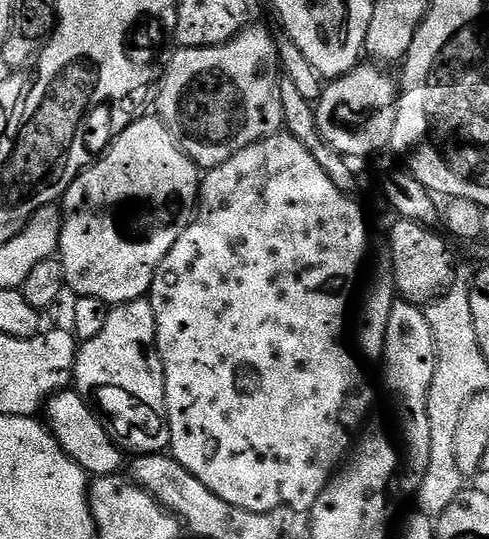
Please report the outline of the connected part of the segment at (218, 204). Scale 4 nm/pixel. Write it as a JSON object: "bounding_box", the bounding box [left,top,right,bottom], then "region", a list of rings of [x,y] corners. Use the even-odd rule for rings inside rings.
{"bounding_box":[149,130,397,514],"region":[[[281,130],[276,136],[245,146],[245,150],[233,154],[233,158],[221,162],[221,166],[210,169],[202,177],[195,218],[181,238],[173,242],[173,250],[165,254],[161,266],[155,271],[149,299],[155,315],[155,345],[159,348],[165,374],[167,425],[171,431],[169,452],[189,474],[229,506],[262,513],[275,511],[278,507],[291,507],[297,514],[310,513],[317,498],[352,451],[357,433],[364,427],[363,419],[371,408],[375,392],[377,396],[376,385],[375,388],[371,385],[371,367],[382,361],[389,314],[397,293],[391,265],[384,257],[382,260],[375,256],[371,232],[357,201],[337,190],[329,174],[321,170],[317,158],[313,158],[297,138]]]}

